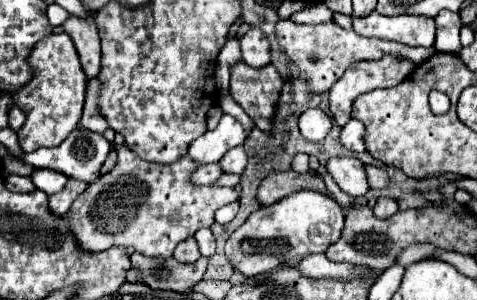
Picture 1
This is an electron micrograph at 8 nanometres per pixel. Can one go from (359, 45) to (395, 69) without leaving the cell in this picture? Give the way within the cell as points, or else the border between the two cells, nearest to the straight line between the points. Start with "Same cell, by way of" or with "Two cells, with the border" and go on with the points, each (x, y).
Two cells, with the border (329, 92), (330, 88), (354, 62), (381, 60), (384, 56), (392, 55), (395, 56), (395, 59), (406, 59), (415, 65)

